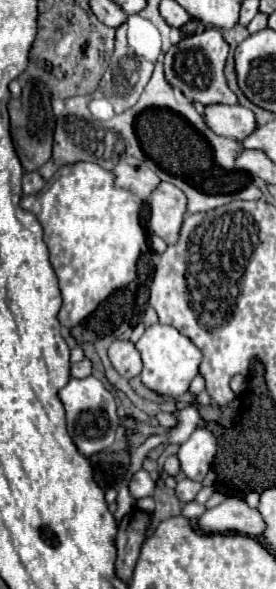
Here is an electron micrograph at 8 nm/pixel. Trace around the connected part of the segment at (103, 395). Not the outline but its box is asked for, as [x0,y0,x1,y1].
[58,378,120,454]

